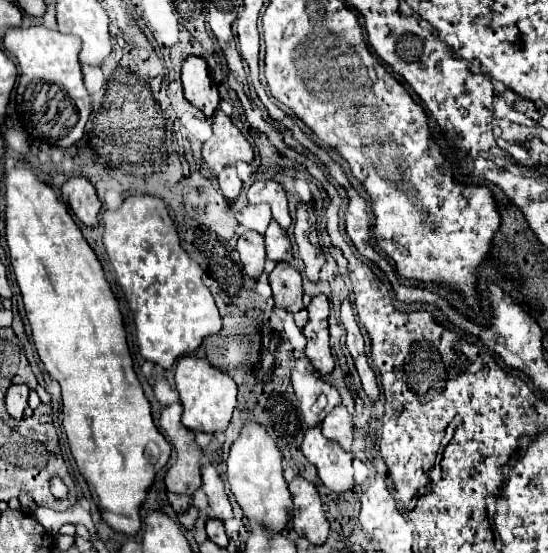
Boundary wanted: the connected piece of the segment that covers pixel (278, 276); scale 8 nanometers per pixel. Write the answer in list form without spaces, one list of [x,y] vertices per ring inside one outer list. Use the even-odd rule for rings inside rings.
[[[277,263],[269,273],[269,285],[273,289],[273,299],[277,307],[289,309],[295,315],[295,323],[303,327],[307,323],[307,309],[301,301],[301,273],[289,263]]]

